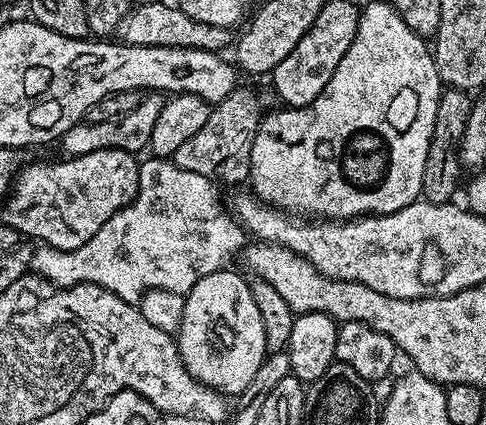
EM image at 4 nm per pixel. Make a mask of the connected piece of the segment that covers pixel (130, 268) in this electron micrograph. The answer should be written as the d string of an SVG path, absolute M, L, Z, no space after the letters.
M149 156L146 162L142 161L139 165L139 189L137 189L137 195L134 196L132 202L129 202L119 212L115 212L115 216L111 216L111 220L107 220L107 224L103 224L103 228L99 228L99 232L95 232L95 236L91 236L91 240L87 240L87 244L83 244L77 250L60 250L54 246L38 245L33 251L32 273L40 274L48 282L54 282L57 286L70 287L78 286L80 282L90 282L96 286L102 286L104 290L110 290L115 296L123 299L124 302L134 304L140 303L142 294L146 294L148 290L154 290L155 288L167 288L171 292L186 295L200 278L213 271L224 269L230 263L228 261L232 257L234 259L247 242L244 227L226 208L226 205L224 208L216 188L218 189L212 179L199 176L199 172L187 172L187 168L179 168L170 159Z

